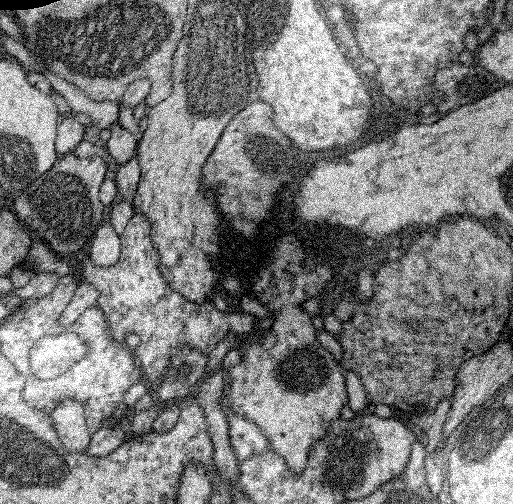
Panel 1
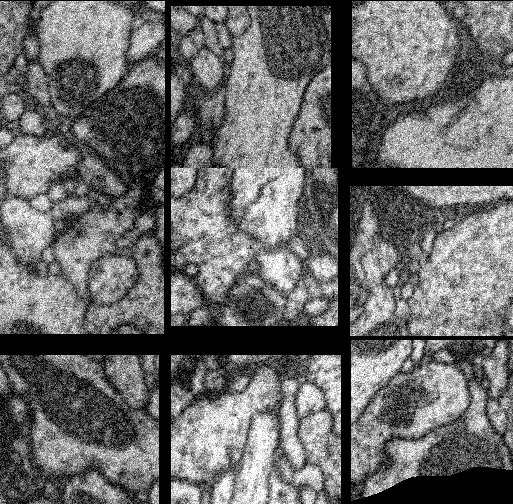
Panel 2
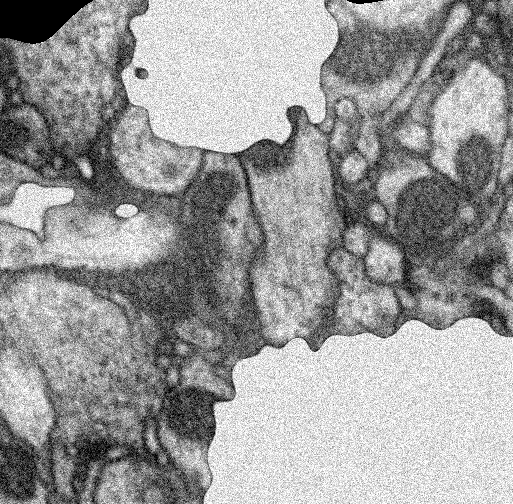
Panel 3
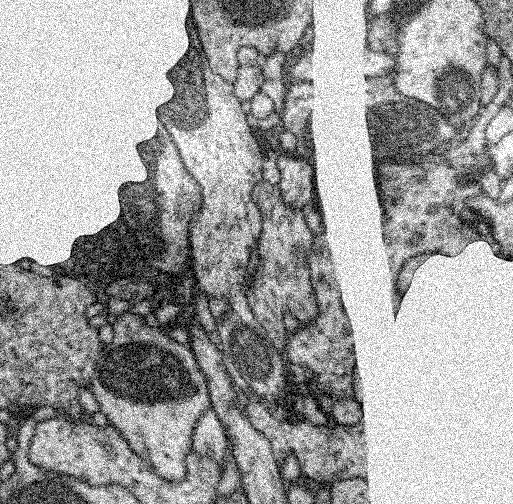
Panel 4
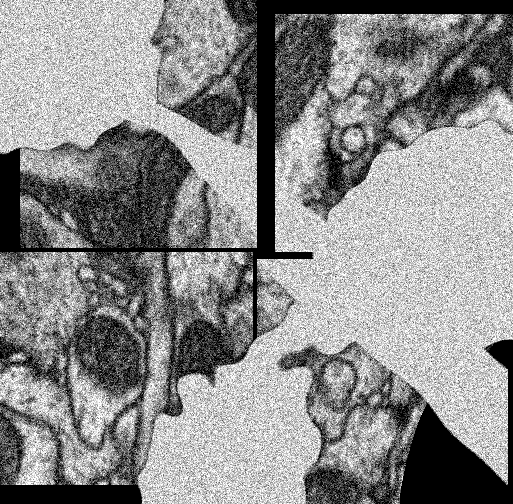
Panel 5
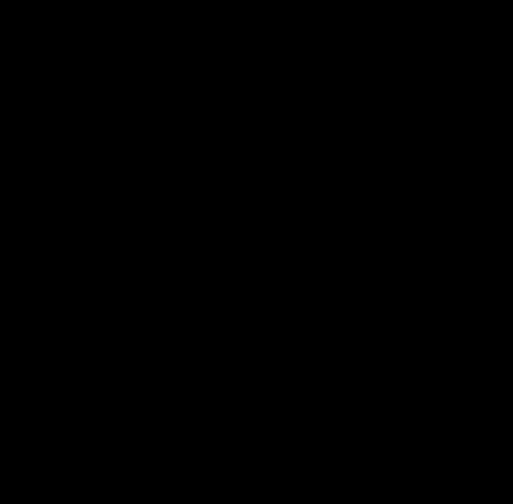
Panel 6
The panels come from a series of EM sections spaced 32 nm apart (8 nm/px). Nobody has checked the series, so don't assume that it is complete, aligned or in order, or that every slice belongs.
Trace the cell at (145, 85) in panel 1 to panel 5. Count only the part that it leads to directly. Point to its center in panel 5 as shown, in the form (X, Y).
(366, 85)

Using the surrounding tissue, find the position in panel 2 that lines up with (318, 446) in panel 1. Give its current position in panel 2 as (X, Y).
(376, 394)

